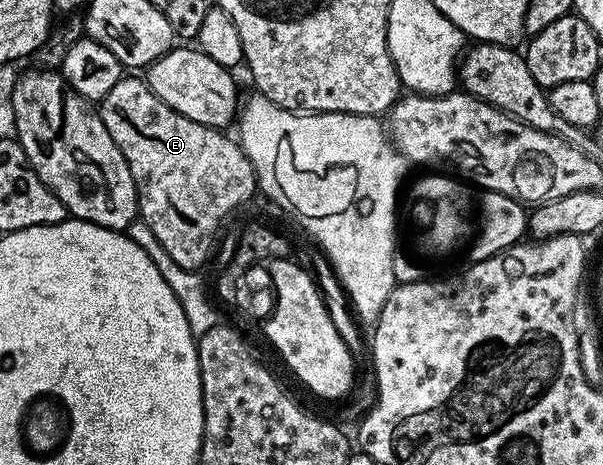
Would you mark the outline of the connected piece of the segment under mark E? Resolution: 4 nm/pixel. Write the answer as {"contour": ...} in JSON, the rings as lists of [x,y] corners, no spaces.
{"contour":[[[124,75],[99,102],[98,112],[106,131],[110,131],[110,139],[122,151],[126,163],[130,167],[130,175],[136,184],[136,199],[139,216],[154,231],[158,243],[166,247],[166,251],[178,263],[178,267],[203,270],[208,261],[208,252],[212,249],[212,236],[220,225],[220,220],[231,209],[248,201],[258,189],[256,172],[235,140],[227,137],[227,132],[212,129],[209,125],[194,123],[194,119],[186,119],[178,111],[174,111],[149,87],[147,80],[140,81],[136,75]]]}

